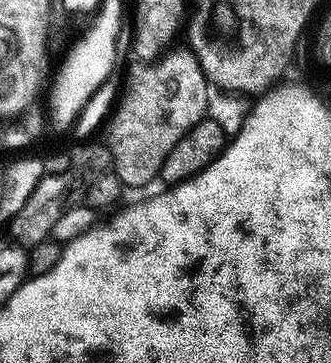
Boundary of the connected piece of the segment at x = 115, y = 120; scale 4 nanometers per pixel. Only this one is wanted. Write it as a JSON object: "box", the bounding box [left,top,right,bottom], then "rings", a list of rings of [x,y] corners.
{"box":[107,48,211,190],"rings":[[[174,48],[158,57],[157,60],[148,63],[138,64],[138,69],[130,71],[123,77],[123,84],[120,86],[119,96],[112,107],[111,116],[107,121],[109,127],[109,139],[107,146],[112,157],[112,172],[116,173],[118,179],[130,190],[141,189],[144,185],[155,182],[161,176],[163,159],[171,155],[171,147],[191,131],[199,122],[206,120],[209,109],[209,92],[211,86],[205,76],[204,69],[197,56],[188,48]]]}

